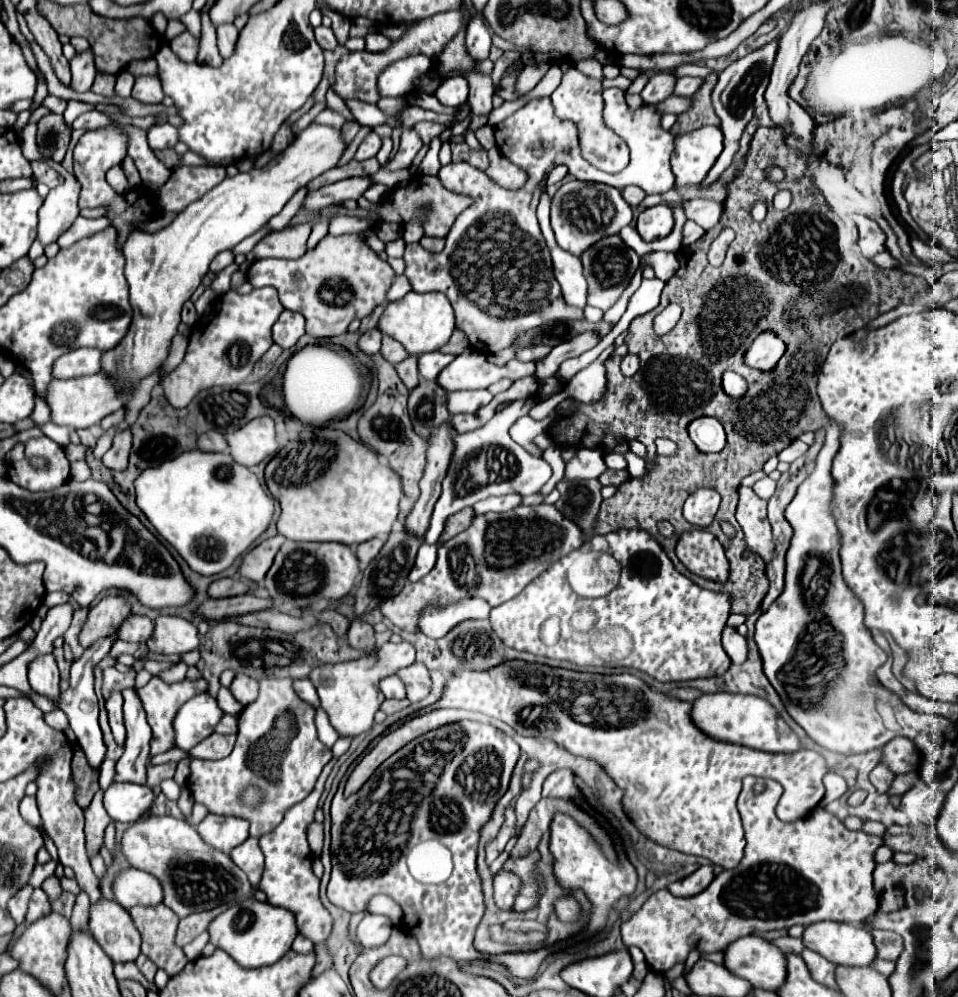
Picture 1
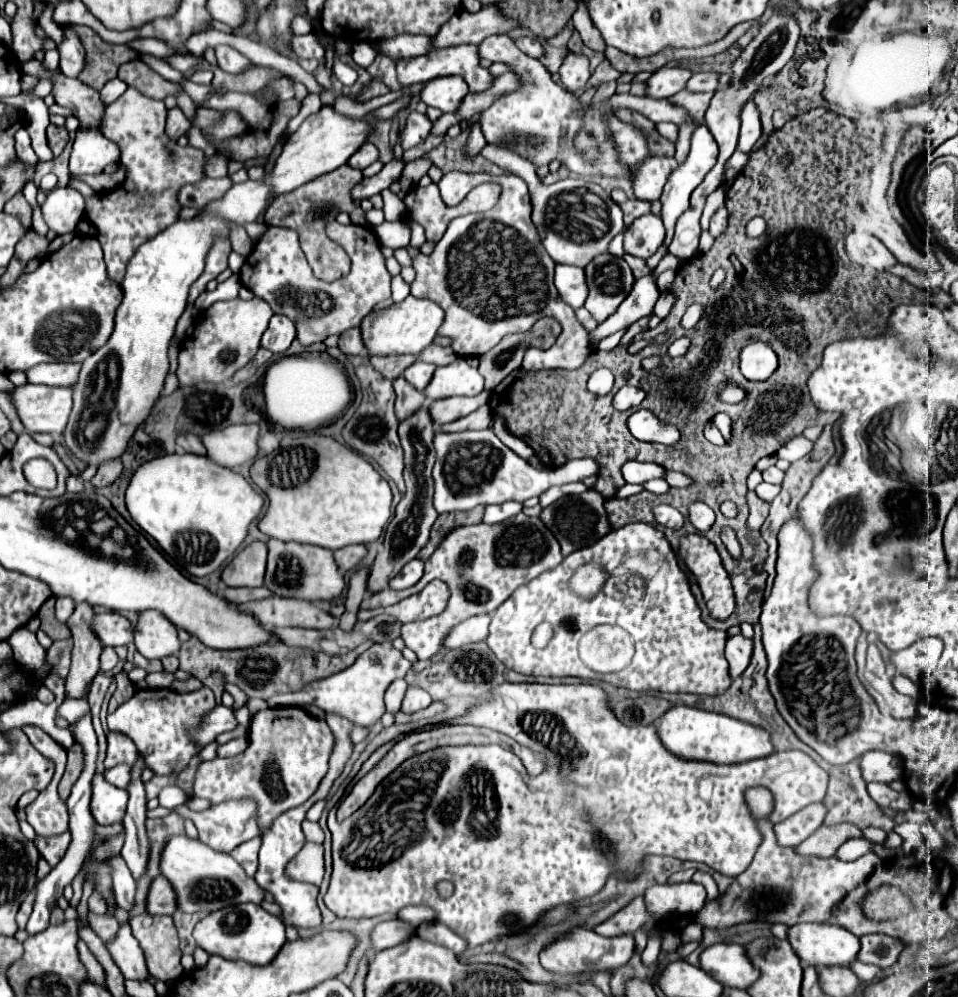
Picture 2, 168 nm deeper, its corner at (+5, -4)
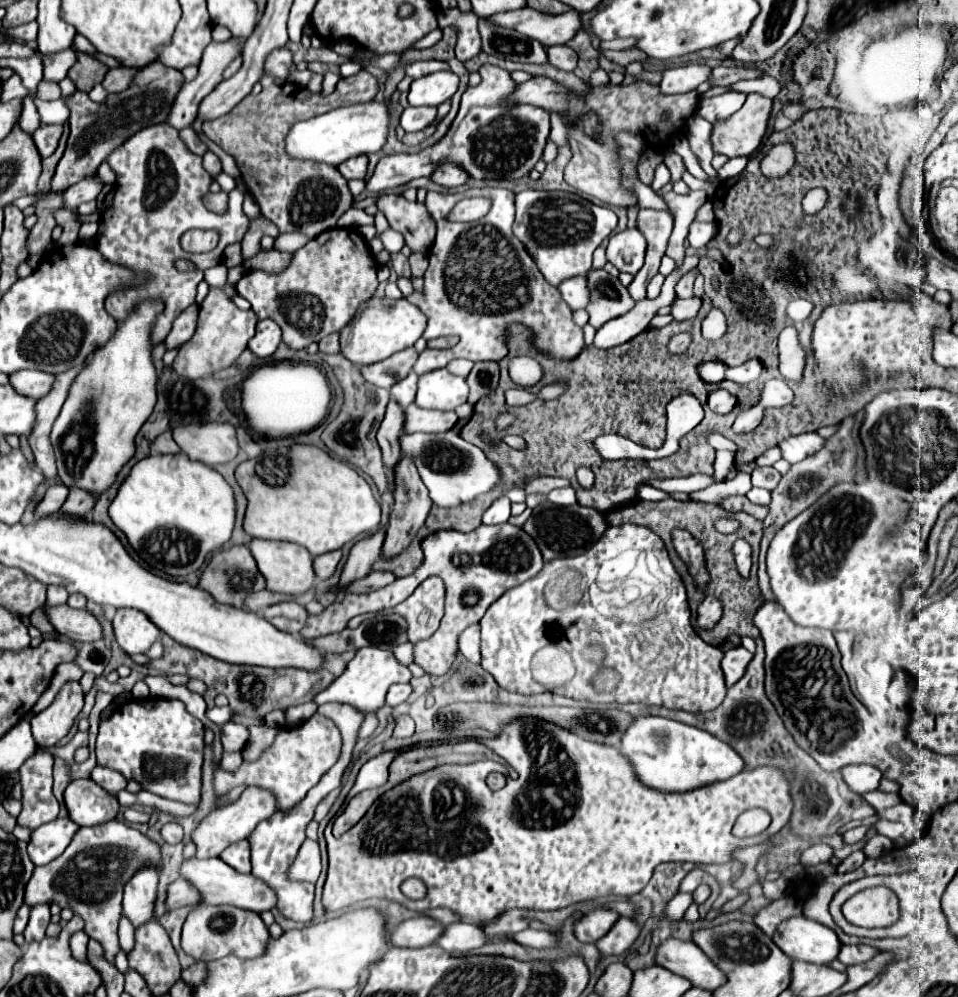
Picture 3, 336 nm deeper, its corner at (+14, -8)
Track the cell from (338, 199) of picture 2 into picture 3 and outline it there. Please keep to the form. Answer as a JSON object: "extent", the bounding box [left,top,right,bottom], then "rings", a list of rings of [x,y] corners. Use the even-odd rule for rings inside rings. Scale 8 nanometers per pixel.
{"extent":[203,69,377,239],"rings":[[[361,69],[359,75],[343,77],[331,95],[311,93],[295,83],[275,85],[271,75],[265,75],[261,83],[263,91],[259,95],[247,95],[227,115],[205,121],[203,133],[235,159],[247,191],[253,195],[261,213],[273,221],[281,233],[301,231],[313,239],[335,227],[337,219],[353,205],[353,197],[345,177],[333,165],[289,159],[285,137],[297,121],[305,121],[337,107],[371,101],[377,95],[377,79]]]}

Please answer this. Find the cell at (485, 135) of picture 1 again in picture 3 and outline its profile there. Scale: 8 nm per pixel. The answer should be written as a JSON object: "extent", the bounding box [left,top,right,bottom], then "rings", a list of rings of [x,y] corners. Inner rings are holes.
{"extent":[408,71,459,107],"rings":[[[435,71],[427,77],[415,79],[408,92],[409,105],[415,107],[441,105],[445,99],[453,97],[459,87],[459,77],[453,71]]]}

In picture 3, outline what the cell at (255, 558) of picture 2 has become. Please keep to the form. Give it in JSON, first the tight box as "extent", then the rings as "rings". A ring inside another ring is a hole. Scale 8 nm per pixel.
{"extent":[199,545,265,609],"rings":[[[233,545],[229,549],[215,551],[211,555],[205,571],[199,577],[199,587],[205,589],[207,593],[211,593],[217,603],[225,603],[225,605],[231,605],[231,607],[237,607],[237,609],[245,609],[245,599],[251,593],[265,589],[265,579],[259,573],[257,563],[255,563],[253,555],[249,553],[249,549],[243,547],[243,545]]]}

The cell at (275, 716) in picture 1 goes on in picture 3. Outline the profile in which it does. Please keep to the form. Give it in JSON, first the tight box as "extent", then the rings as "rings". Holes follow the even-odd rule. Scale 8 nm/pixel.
{"extent":[215,715,341,809],"rings":[[[313,715],[301,725],[283,727],[273,743],[259,761],[243,763],[235,773],[227,773],[223,769],[215,771],[215,789],[219,795],[225,795],[229,789],[237,785],[257,785],[263,789],[271,789],[277,797],[279,809],[289,809],[297,805],[307,791],[321,779],[325,771],[329,771],[341,753],[341,735],[337,725],[323,715]]]}

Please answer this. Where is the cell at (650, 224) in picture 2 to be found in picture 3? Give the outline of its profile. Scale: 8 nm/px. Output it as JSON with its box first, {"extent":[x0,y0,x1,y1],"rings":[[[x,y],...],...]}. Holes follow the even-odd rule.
{"extent":[607,229,647,275],"rings":[[[625,229],[609,237],[607,261],[613,263],[621,273],[635,275],[643,267],[645,247],[647,243],[639,229]]]}

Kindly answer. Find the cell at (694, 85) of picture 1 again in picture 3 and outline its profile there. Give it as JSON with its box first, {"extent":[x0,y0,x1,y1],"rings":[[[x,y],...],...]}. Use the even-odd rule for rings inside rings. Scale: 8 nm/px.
{"extent":[709,67,765,85],"rings":[[[715,67],[709,79],[713,85],[733,85],[741,79],[757,79],[761,75],[765,75],[765,71],[753,67]]]}

